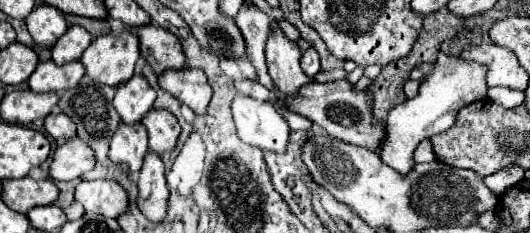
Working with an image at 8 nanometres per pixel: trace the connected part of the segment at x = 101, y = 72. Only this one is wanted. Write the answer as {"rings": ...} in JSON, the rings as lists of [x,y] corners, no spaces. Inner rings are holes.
{"rings":[[[125,31],[119,37],[115,37],[111,33],[109,35],[95,37],[91,41],[91,45],[85,49],[85,53],[81,57],[81,63],[85,65],[85,73],[93,81],[103,83],[103,85],[109,85],[109,87],[119,87],[119,85],[127,83],[133,77],[133,69],[135,69],[135,61],[137,59],[139,59],[137,37],[133,37],[131,31]]]}

